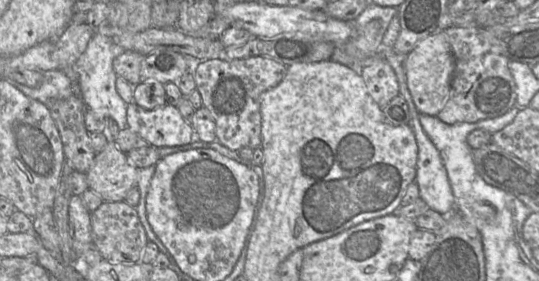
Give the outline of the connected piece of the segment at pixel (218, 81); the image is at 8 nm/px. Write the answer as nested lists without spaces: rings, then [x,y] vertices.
[[[266,57],[241,59],[215,58],[201,61],[193,71],[196,89],[203,106],[215,121],[216,140],[223,146],[238,151],[243,147],[261,146],[261,95],[278,85],[287,73],[287,66]]]

